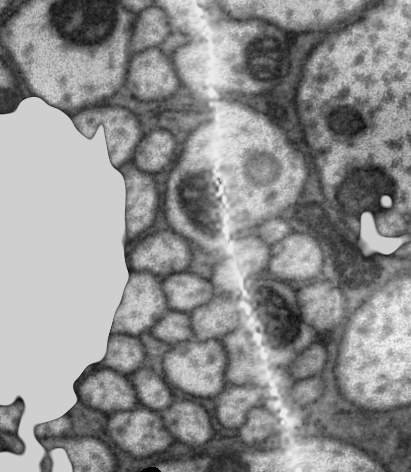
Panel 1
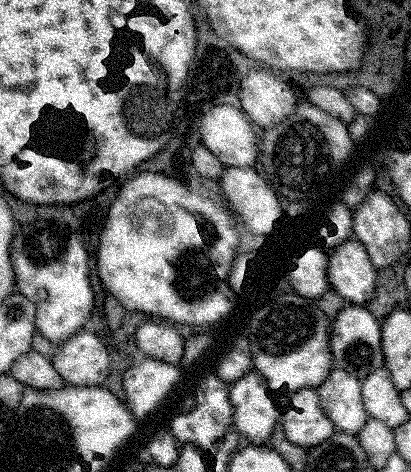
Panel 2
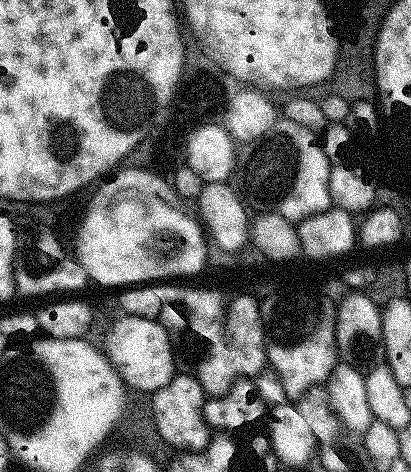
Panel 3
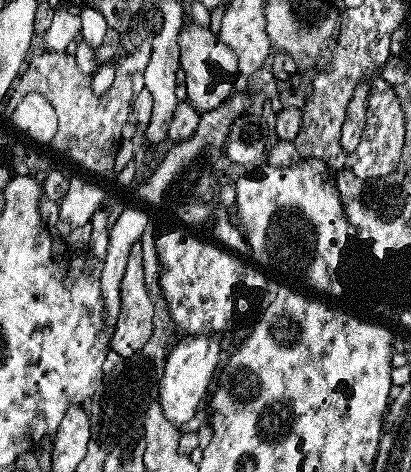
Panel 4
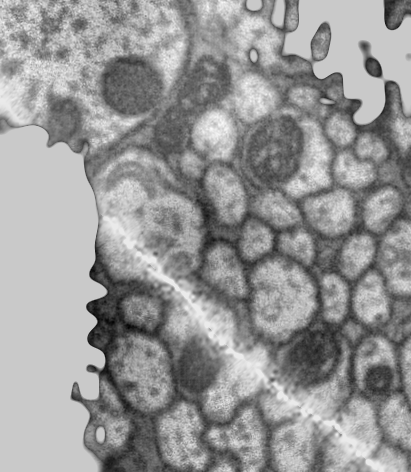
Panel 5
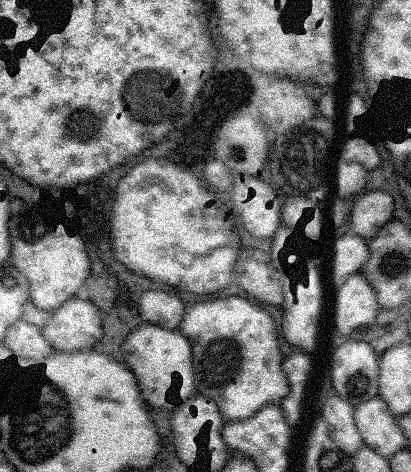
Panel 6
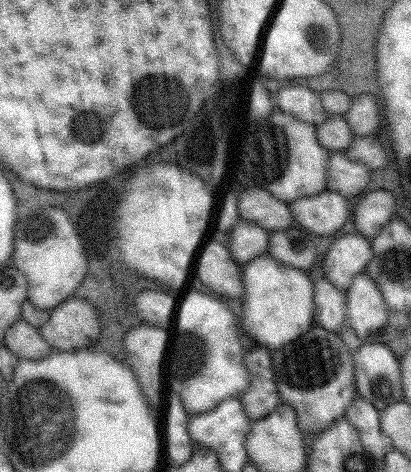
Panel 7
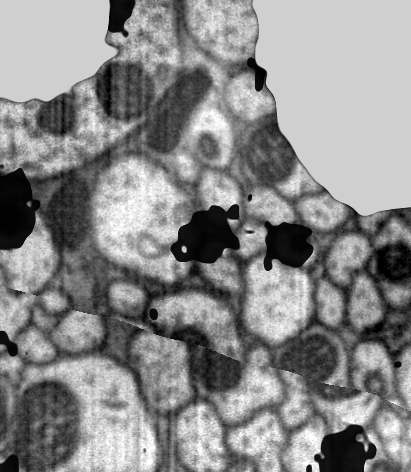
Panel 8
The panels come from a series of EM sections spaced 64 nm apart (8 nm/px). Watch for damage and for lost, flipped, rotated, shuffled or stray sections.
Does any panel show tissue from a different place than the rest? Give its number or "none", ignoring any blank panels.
4

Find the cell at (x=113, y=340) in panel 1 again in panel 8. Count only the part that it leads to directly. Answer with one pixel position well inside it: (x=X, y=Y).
(x=333, y=302)

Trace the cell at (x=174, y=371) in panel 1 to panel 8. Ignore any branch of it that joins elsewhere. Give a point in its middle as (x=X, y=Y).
(x=326, y=211)

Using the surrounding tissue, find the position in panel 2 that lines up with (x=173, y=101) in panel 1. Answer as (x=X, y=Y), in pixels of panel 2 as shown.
(x=101, y=334)

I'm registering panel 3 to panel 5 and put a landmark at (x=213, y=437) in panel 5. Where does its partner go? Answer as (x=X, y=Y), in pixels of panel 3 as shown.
(x=213, y=413)

